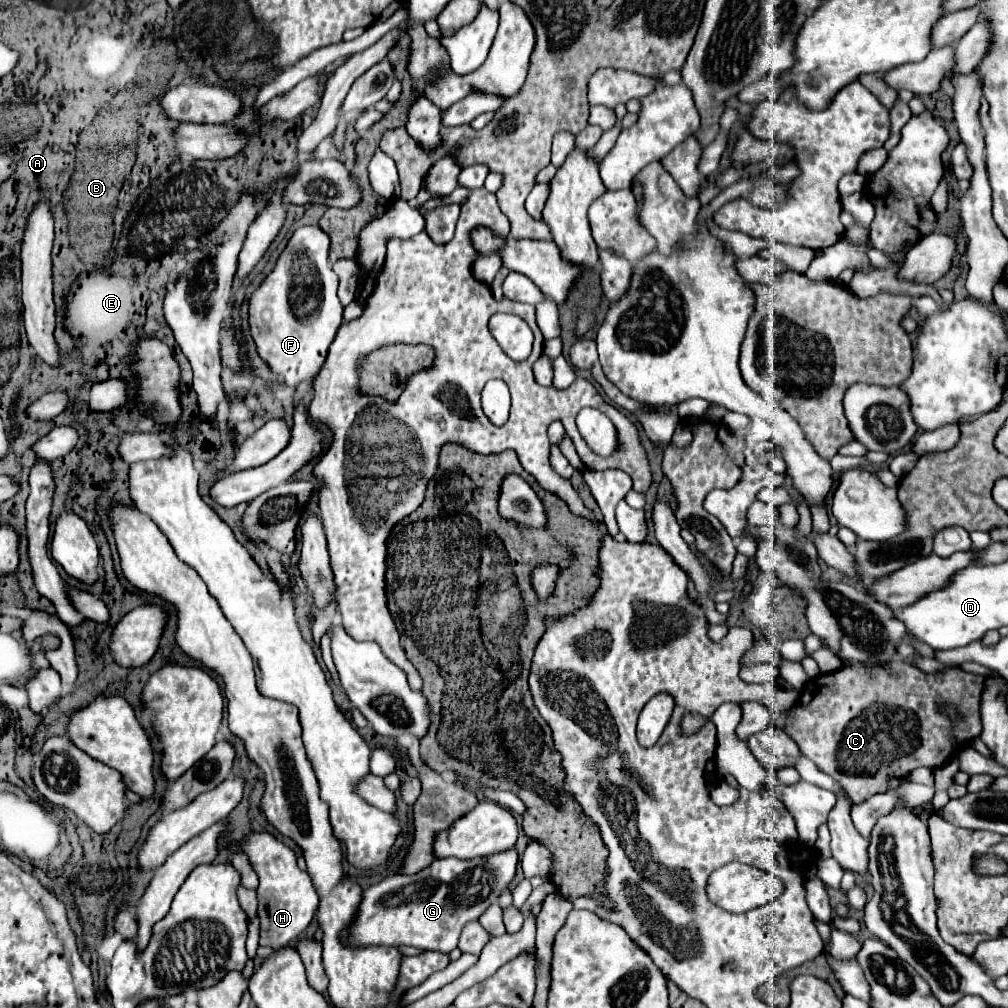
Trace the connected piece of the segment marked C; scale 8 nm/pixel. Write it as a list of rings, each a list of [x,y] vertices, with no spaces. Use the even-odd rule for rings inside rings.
[[[905,660],[893,662],[853,662],[837,672],[819,674],[809,684],[805,684],[801,698],[791,710],[791,720],[783,722],[781,714],[775,712],[771,724],[785,730],[801,748],[801,752],[817,764],[817,768],[831,778],[835,778],[853,804],[867,800],[873,794],[885,792],[891,778],[905,776],[913,768],[929,766],[939,768],[955,752],[955,740],[969,744],[981,734],[979,700],[981,700],[983,676],[963,672],[957,666],[945,668],[941,672],[921,672]],[[937,702],[953,702],[953,706],[965,716],[959,724],[951,724],[945,716],[937,712]]]

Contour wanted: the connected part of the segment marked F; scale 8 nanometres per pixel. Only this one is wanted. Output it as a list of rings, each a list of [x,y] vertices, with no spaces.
[[[299,226],[289,238],[279,260],[275,262],[275,268],[249,296],[249,330],[257,352],[267,362],[269,370],[277,374],[283,384],[295,390],[301,384],[313,384],[313,378],[325,364],[329,344],[333,342],[337,328],[341,326],[343,306],[337,298],[337,274],[329,266],[329,244],[329,236],[319,226]]]

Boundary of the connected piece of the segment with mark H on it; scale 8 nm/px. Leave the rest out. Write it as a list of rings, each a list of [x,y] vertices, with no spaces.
[[[265,830],[249,832],[241,838],[241,842],[225,844],[225,850],[249,856],[251,866],[259,876],[259,890],[257,890],[257,900],[259,900],[257,916],[261,920],[259,946],[281,948],[291,940],[299,938],[299,934],[303,934],[311,924],[311,920],[315,918],[319,896],[309,874],[297,866],[295,852]]]

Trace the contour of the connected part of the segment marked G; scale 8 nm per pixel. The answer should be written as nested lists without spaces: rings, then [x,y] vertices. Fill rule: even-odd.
[[[509,850],[505,854],[489,856],[489,858],[477,858],[477,860],[457,860],[457,858],[443,858],[433,860],[431,866],[423,868],[417,874],[411,876],[387,876],[381,882],[373,884],[363,892],[363,902],[359,906],[357,920],[343,932],[345,942],[351,946],[369,946],[369,944],[385,944],[385,946],[415,946],[421,950],[437,950],[443,954],[449,954],[457,948],[461,930],[467,922],[477,920],[485,908],[501,894],[505,886],[515,876],[517,866],[517,852]]]

